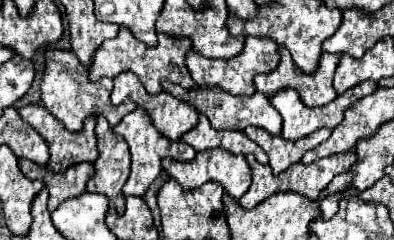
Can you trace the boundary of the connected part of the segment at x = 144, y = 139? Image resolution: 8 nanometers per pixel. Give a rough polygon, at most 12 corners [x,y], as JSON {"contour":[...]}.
{"contour":[[135,108],[115,128],[131,150],[123,196],[143,198],[171,142]]}

